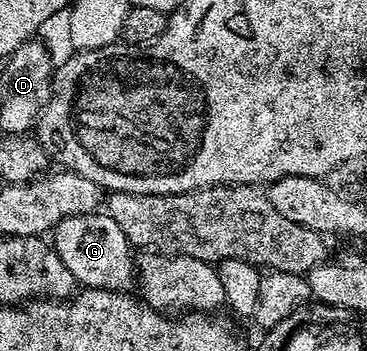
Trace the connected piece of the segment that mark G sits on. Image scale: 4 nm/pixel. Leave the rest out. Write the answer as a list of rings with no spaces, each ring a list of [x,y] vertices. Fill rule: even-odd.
[[[106,212],[79,214],[62,220],[53,229],[51,245],[82,287],[126,291],[135,280],[137,266],[121,226]]]

